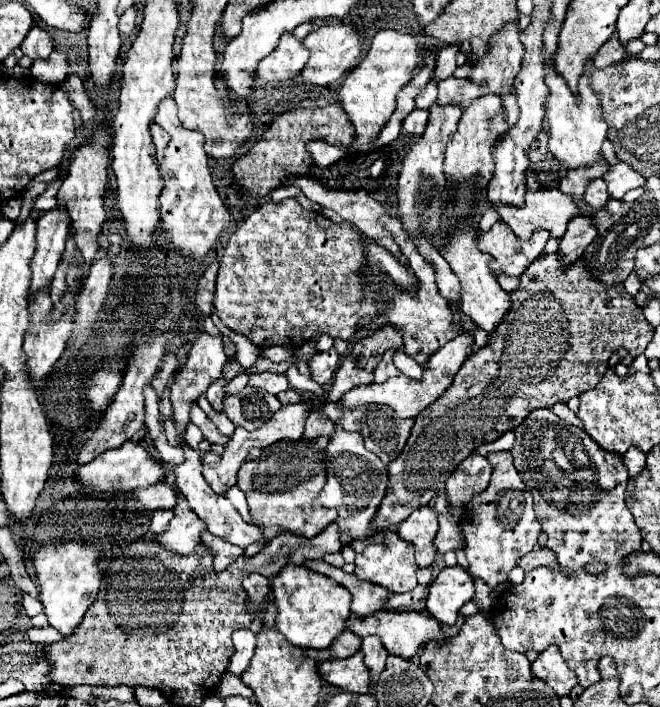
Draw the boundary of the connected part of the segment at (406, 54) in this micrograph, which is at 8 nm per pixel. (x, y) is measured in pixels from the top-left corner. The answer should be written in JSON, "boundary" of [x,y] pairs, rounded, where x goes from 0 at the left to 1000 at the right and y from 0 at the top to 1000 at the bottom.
{"boundary":[[[579,42],[567,51],[555,82],[524,107],[509,136],[509,144],[527,161],[539,181],[539,195],[524,215],[561,215],[576,184],[591,170],[600,153],[600,133],[621,116],[624,99],[633,93],[633,62],[624,48],[606,48],[600,42]]]}

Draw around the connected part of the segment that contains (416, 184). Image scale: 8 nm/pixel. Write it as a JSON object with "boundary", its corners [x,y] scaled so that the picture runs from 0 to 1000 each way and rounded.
{"boundary":[[[655,150],[652,153],[652,173],[645,178],[645,187],[639,195],[633,195],[618,221],[612,223],[609,240],[603,246],[603,263],[600,263],[600,280],[603,280],[603,308],[609,314],[612,328],[618,331],[618,337],[627,342],[627,348],[633,351],[633,356],[642,362],[645,371],[652,371],[661,382],[661,399],[667,407],[667,416],[679,424],[679,427],[691,427],[697,421],[697,396],[694,390],[682,382],[679,371],[673,368],[673,362],[664,356],[664,351],[658,348],[658,337],[667,331],[667,320],[670,320],[670,291],[673,291],[673,280],[667,274],[667,269],[676,263],[673,255],[673,243],[670,243],[670,226],[673,226],[673,215],[676,215],[676,204],[682,201],[685,190],[691,187],[694,170],[700,164],[700,153],[697,150]]]}

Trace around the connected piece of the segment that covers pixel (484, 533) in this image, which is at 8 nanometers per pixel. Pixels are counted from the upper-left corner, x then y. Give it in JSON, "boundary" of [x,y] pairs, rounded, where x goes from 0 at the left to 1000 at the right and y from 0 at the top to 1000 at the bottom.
{"boundary":[[[773,639],[739,642],[745,653],[745,679],[739,690],[709,710],[709,724],[703,724],[700,752],[706,761],[706,786],[712,795],[709,809],[718,818],[730,818],[742,832],[764,826],[770,809],[782,801],[782,792],[806,778],[818,755],[818,741],[812,738],[806,721],[806,702],[797,693],[785,665],[776,656]]]}

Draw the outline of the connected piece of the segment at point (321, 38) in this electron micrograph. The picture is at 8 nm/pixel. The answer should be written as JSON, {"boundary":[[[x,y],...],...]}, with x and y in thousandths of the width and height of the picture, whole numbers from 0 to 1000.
{"boundary":[[[500,34],[500,37],[485,37],[482,42],[470,45],[461,54],[464,68],[470,71],[470,88],[458,99],[458,113],[467,119],[485,119],[485,122],[503,122],[512,110],[518,110],[530,96],[539,93],[542,79],[548,74],[542,45],[530,34]]]}

